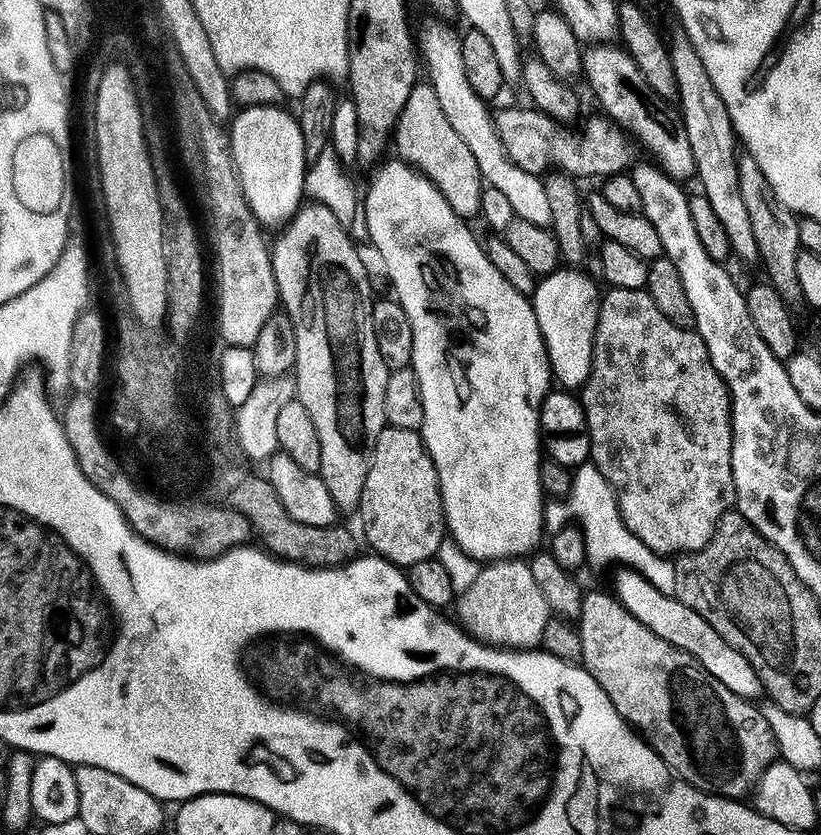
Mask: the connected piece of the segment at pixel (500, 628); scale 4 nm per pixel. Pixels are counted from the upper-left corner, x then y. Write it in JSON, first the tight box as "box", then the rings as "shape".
{"box":[458,559,550,650],"shape":[[[523,559],[497,560],[481,567],[468,589],[458,596],[460,620],[465,632],[482,644],[509,650],[532,650],[544,639],[550,606],[534,582],[531,567]]]}

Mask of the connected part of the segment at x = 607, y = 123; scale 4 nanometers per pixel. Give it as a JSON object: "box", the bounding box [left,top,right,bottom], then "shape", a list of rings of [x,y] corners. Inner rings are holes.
{"box":[493,106,632,178],"shape":[[[508,106],[493,113],[493,121],[510,157],[528,173],[543,175],[548,171],[563,172],[573,178],[621,175],[631,158],[632,150],[627,135],[609,119],[599,116],[575,123],[570,131],[563,123],[536,108]],[[518,152],[518,156],[516,156]]]}

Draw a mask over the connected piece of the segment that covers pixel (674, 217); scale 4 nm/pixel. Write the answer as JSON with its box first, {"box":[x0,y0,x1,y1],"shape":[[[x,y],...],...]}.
{"box":[631,170,745,348],"shape":[[[660,170],[654,172],[631,173],[634,186],[638,186],[638,194],[642,198],[640,212],[648,219],[650,227],[656,231],[660,244],[664,247],[663,255],[678,270],[678,278],[682,280],[682,290],[685,291],[686,302],[690,306],[691,323],[694,331],[702,337],[705,344],[716,348],[716,340],[720,340],[720,332],[724,332],[724,348],[728,348],[728,320],[732,320],[732,312],[728,308],[740,308],[744,304],[745,293],[736,289],[734,281],[728,277],[727,267],[714,262],[706,250],[698,242],[698,234],[694,231],[694,218],[690,218],[688,205],[689,193],[679,183],[671,180]]]}

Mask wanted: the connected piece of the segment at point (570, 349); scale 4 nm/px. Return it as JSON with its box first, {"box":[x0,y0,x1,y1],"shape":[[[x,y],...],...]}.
{"box":[531,268,600,390],"shape":[[[558,268],[543,277],[531,305],[544,339],[545,351],[552,367],[555,381],[566,390],[583,387],[592,369],[592,352],[597,324],[600,289],[588,276],[576,268]]]}

